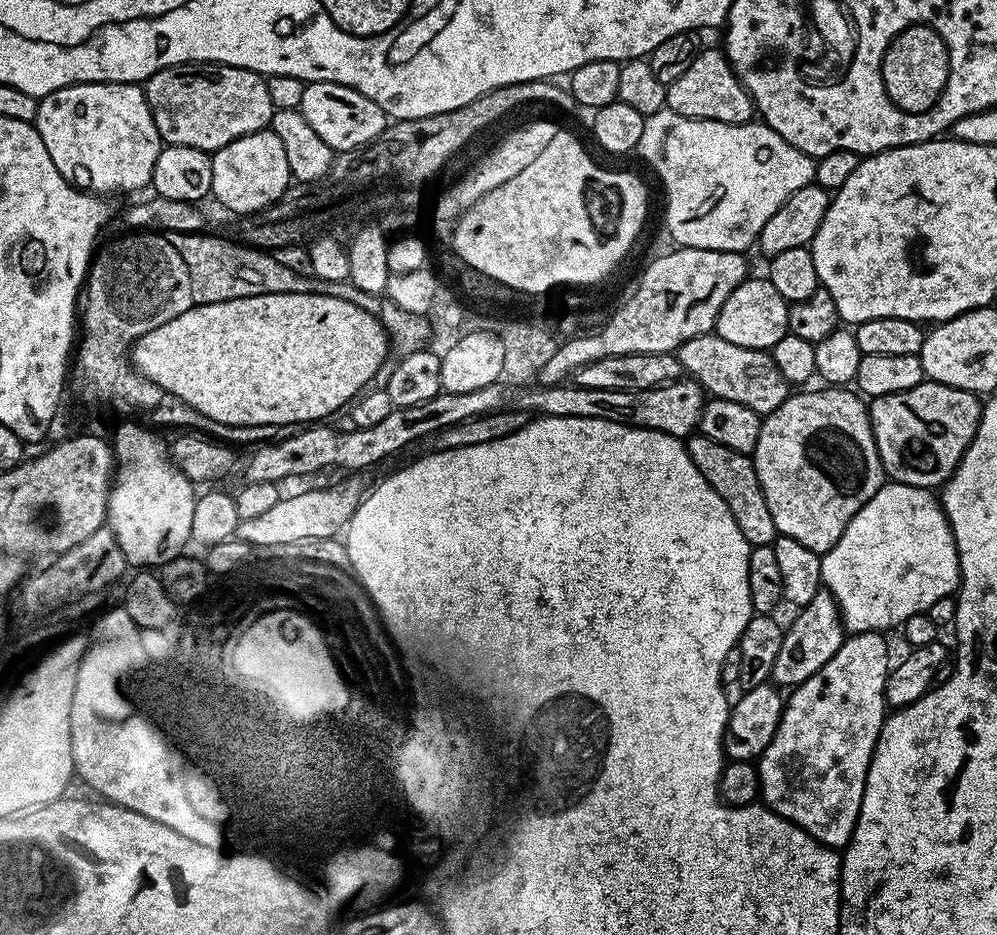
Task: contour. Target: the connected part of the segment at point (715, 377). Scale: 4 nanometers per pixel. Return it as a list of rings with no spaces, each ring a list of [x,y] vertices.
[[[715,331],[690,338],[690,342],[676,349],[674,355],[679,358],[685,373],[695,378],[709,397],[742,402],[742,406],[750,406],[750,410],[757,412],[761,418],[778,410],[778,406],[782,406],[790,395],[788,379],[771,354],[763,348],[734,346],[734,342],[726,342],[726,338],[717,336]]]

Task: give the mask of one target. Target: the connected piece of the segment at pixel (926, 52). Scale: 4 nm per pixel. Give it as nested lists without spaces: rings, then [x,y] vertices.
[[[912,25],[899,32],[883,54],[882,76],[887,97],[906,113],[924,113],[937,101],[949,78],[949,50],[936,29]]]

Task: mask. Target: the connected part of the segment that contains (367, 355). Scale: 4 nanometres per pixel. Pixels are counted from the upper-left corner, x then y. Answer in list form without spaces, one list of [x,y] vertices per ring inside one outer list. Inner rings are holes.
[[[265,290],[262,294],[257,296],[251,296],[250,298],[234,298],[233,300],[227,300],[226,302],[210,302],[209,304],[195,303],[190,310],[186,310],[186,314],[178,314],[178,318],[170,318],[170,322],[166,322],[162,326],[158,326],[154,330],[150,330],[144,336],[139,336],[135,340],[135,343],[130,349],[130,360],[134,365],[137,372],[144,377],[145,381],[157,384],[159,388],[164,389],[165,393],[171,394],[173,397],[183,397],[185,401],[191,402],[195,407],[199,408],[204,415],[208,416],[212,420],[217,420],[220,424],[274,424],[277,426],[283,426],[283,424],[296,424],[292,426],[304,426],[309,422],[320,422],[331,412],[339,410],[343,404],[348,404],[357,399],[360,395],[360,391],[365,386],[366,382],[370,381],[370,378],[374,378],[379,368],[383,366],[384,362],[389,359],[388,355],[388,332],[384,329],[384,324],[371,312],[368,308],[363,308],[360,304],[355,304],[352,300],[347,300],[344,296],[331,296],[328,292],[292,292],[293,290]]]

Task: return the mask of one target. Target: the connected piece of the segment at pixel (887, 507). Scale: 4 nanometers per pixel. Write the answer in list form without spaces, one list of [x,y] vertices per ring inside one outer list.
[[[886,482],[850,518],[842,538],[820,558],[823,587],[836,599],[840,607],[840,619],[849,633],[878,632],[884,628],[899,629],[914,614],[927,612],[938,598],[953,595],[960,587],[960,555],[954,542],[950,522],[944,513],[944,505],[935,491]]]

